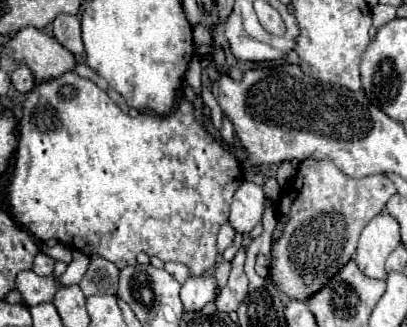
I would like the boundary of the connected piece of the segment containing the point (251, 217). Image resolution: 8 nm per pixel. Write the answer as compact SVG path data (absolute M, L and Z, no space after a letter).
M245 180L233 196L229 222L237 232L251 232L261 222L265 210L265 192L259 184Z

